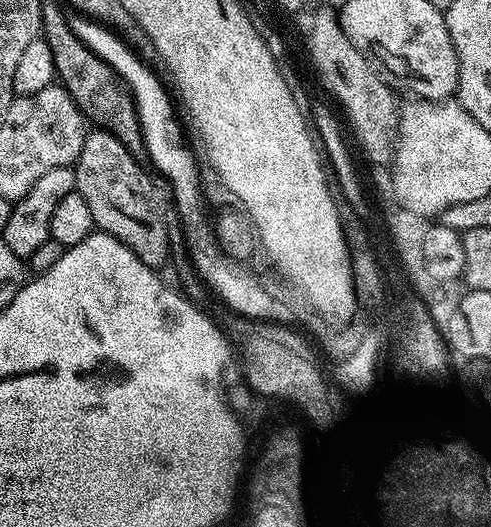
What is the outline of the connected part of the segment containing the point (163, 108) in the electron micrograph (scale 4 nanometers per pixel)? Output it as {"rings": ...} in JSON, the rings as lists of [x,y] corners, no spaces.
{"rings":[[[75,16],[69,18],[69,27],[75,32],[75,36],[79,36],[79,40],[83,40],[83,44],[87,44],[87,48],[91,48],[100,58],[107,64],[111,64],[111,68],[117,75],[125,81],[129,91],[133,93],[133,102],[137,106],[137,115],[141,121],[141,131],[143,132],[143,140],[145,141],[145,147],[149,153],[149,162],[151,166],[154,166],[163,177],[169,181],[169,186],[173,189],[173,198],[177,201],[177,214],[181,217],[181,226],[185,229],[185,242],[189,245],[189,254],[193,257],[192,265],[199,268],[199,275],[202,283],[213,293],[213,291],[233,310],[237,312],[236,315],[246,319],[254,319],[256,321],[269,321],[271,323],[289,326],[298,321],[297,313],[294,309],[279,310],[277,314],[256,314],[253,318],[253,306],[263,306],[263,308],[269,308],[265,306],[265,300],[263,300],[263,291],[257,285],[254,277],[250,275],[240,276],[236,269],[228,268],[223,265],[219,265],[219,259],[217,259],[212,251],[212,246],[216,244],[217,239],[215,237],[214,227],[201,218],[201,178],[197,175],[197,162],[189,155],[189,150],[185,147],[185,142],[181,139],[181,126],[177,123],[177,118],[173,115],[173,102],[169,99],[167,91],[161,87],[161,82],[148,70],[146,63],[142,61],[140,57],[110,27],[84,16]]]}

